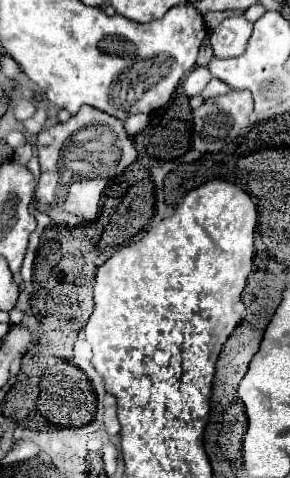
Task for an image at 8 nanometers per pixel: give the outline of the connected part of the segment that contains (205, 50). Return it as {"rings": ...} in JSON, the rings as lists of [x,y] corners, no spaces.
{"rings":[[[209,28],[206,29],[207,29],[207,36],[204,39],[203,43],[201,44],[197,61],[196,61],[197,66],[207,66],[213,57],[212,47],[209,42],[211,30]]]}

